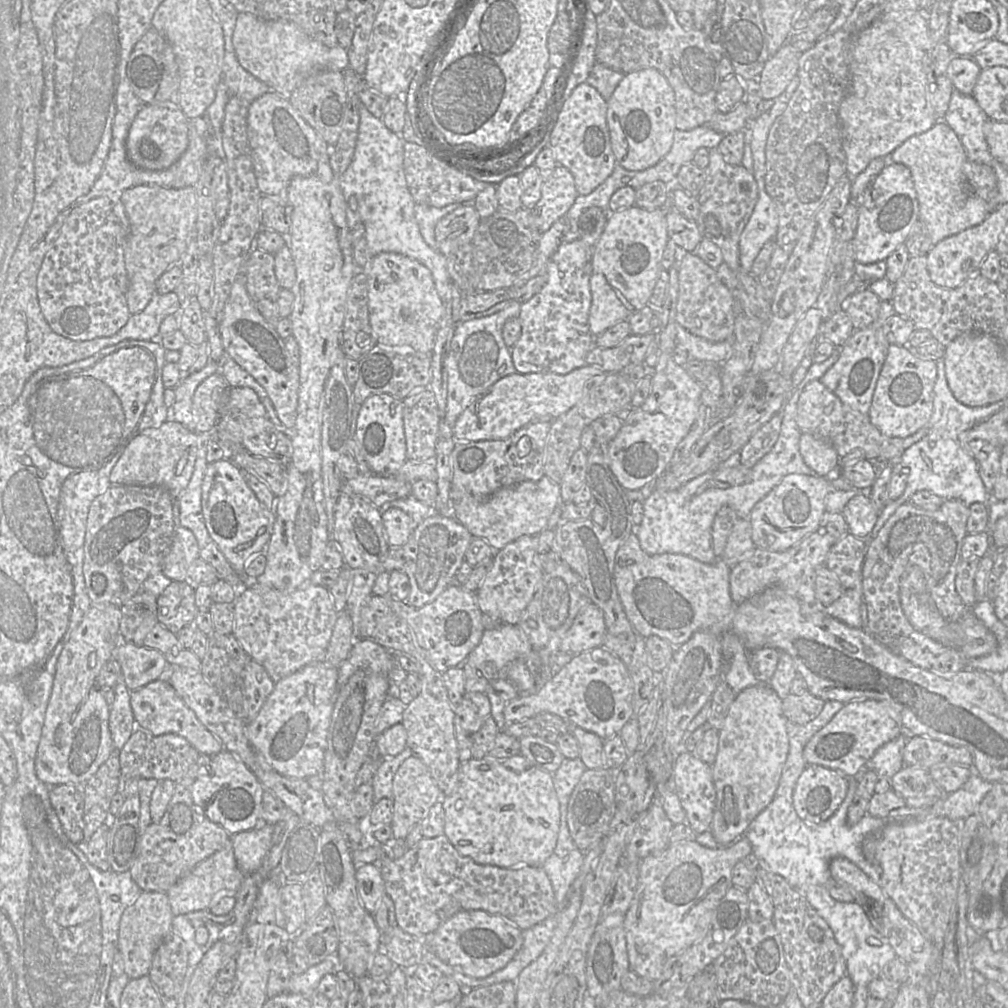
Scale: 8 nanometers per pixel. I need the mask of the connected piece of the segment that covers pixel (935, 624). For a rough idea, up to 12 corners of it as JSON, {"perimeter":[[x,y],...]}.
{"perimeter":[[917,566],[902,575],[900,601],[914,629],[965,659],[998,648],[971,608],[941,615]]}

